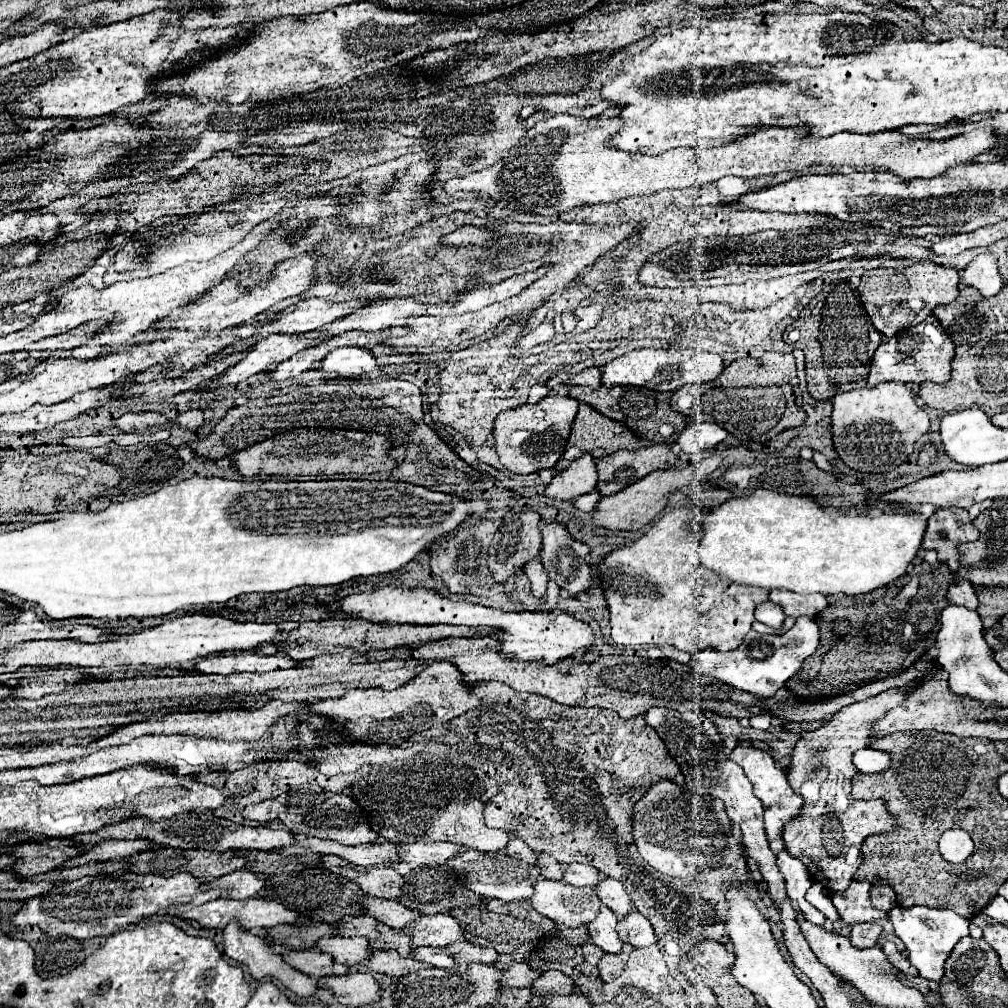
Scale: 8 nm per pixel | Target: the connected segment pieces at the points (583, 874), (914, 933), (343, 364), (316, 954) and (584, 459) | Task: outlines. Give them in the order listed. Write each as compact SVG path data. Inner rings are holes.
M570 863L564 867L562 873L562 881L570 883L574 887L584 887L584 885L592 885L598 883L598 879L602 879L602 873L590 865L580 865L580 863Z
M896 905L890 911L890 921L894 923L896 935L906 945L908 961L918 969L920 977L930 979L930 981L940 981L942 979L944 961L948 959L954 945L962 937L968 935L968 925L972 923L972 919L960 917L958 913L954 913L950 909L930 909L930 907L922 907L922 905L912 907L912 909L904 909L904 907Z
M342 347L326 355L320 369L338 373L340 377L358 377L362 373L374 371L376 367L376 357L370 351L360 347Z
M288 951L282 953L282 959L296 971L302 971L304 975L316 979L322 975L332 975L334 961L330 959L330 955L322 955L320 951Z
M582 455L572 461L568 469L560 471L552 483L546 487L546 497L554 497L560 501L574 501L580 495L592 493L596 489L596 463L590 455Z

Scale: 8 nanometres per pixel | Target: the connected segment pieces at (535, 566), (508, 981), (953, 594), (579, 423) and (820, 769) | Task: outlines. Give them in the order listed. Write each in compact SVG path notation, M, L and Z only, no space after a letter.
M534 559L534 563L528 563L526 569L524 569L524 573L526 573L528 579L530 579L532 595L534 595L536 599L540 599L540 597L546 593L546 585L548 585L548 573L546 573L546 569L542 567L540 559Z
M498 955L496 969L502 969L504 977L502 977L502 987L528 987L540 973L530 969L526 963L522 961L514 961L506 955Z
M956 581L950 589L948 589L948 601L954 605L964 605L968 609L976 609L978 607L978 597L972 589L970 583L962 583Z
M578 405L568 447L576 447L580 453L590 453L592 457L602 459L618 449L636 451L642 447L642 441L632 431L626 431L622 423L606 419L590 405Z
M884 691L874 699L852 703L830 717L826 723L786 723L784 729L800 733L802 739L794 747L792 763L788 769L788 783L798 795L804 797L802 815L786 825L782 835L786 851L800 859L814 881L822 883L830 893L848 889L854 873L860 867L860 845L866 837L878 833L890 833L898 825L894 815L888 813L884 801L856 801L850 795L852 777L858 769L850 763L852 755L860 747L870 747L870 725L876 723L886 711L902 703L910 691Z

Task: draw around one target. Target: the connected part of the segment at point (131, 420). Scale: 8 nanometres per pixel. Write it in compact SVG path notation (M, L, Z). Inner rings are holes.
M126 413L116 421L120 431L138 431L138 429L146 429L146 427L154 427L154 425L162 425L168 427L166 415L160 413Z

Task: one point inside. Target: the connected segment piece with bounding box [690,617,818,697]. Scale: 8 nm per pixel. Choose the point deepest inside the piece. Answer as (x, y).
(763, 663)

